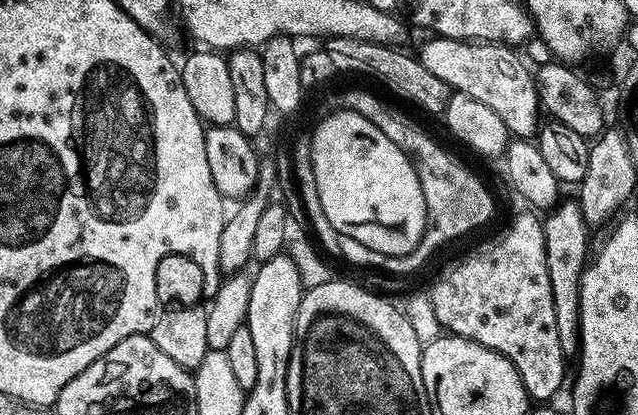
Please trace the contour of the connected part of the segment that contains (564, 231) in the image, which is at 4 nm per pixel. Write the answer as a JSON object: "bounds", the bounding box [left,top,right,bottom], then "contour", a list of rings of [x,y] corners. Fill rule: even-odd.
{"bounds":[543,199,591,358],"contour":[[[576,199],[563,200],[548,213],[548,215],[550,214],[549,217],[544,217],[543,242],[547,246],[547,274],[551,278],[551,302],[555,302],[555,330],[563,354],[566,358],[569,358],[579,348],[577,286],[581,279],[583,261],[586,259],[585,247],[589,244],[591,228],[590,225],[585,223],[580,203]]]}

